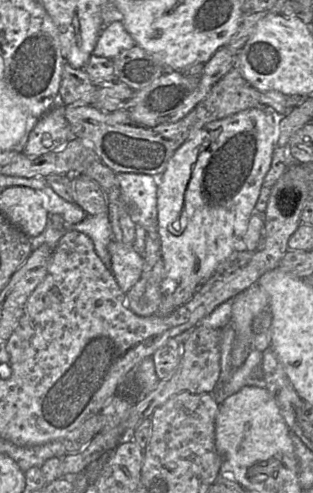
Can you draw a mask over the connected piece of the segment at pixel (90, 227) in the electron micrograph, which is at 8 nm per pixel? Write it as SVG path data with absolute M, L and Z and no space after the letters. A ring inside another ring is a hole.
M108 212L95 216L87 215L81 222L68 228L68 230L79 231L89 236L99 258L110 269L111 258L108 252L108 244L113 240L113 233Z

